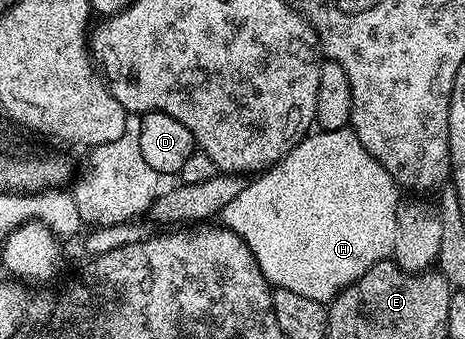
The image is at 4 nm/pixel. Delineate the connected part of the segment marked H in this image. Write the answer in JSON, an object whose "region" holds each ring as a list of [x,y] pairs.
{"region":[[[350,128],[346,130],[319,130],[300,138],[298,144],[290,152],[283,155],[281,161],[262,171],[258,176],[252,177],[248,181],[247,187],[230,204],[225,204],[221,222],[226,229],[241,236],[241,240],[247,245],[249,252],[253,252],[259,265],[259,271],[267,277],[272,287],[297,292],[301,296],[306,296],[308,300],[317,300],[327,304],[349,284],[356,282],[362,274],[369,272],[369,268],[373,268],[373,264],[386,262],[392,257],[394,240],[397,235],[397,211],[401,203],[399,194],[401,195],[401,188],[395,183],[393,176],[389,176],[389,172],[385,172],[385,168],[381,168],[381,164],[377,164],[377,160],[373,160],[373,156],[369,156],[369,152],[363,147],[361,140],[357,140],[354,130]]]}

